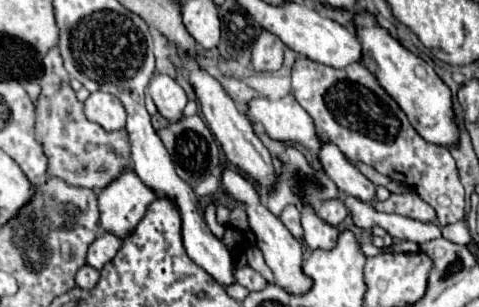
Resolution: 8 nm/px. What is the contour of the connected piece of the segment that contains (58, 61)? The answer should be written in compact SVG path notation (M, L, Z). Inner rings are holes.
M57 48L43 58L41 94L35 102L35 138L47 156L47 174L61 178L69 186L103 190L117 180L131 164L131 144L125 128L107 132L99 124L89 122L83 114L83 102L77 100L69 86L69 74Z

